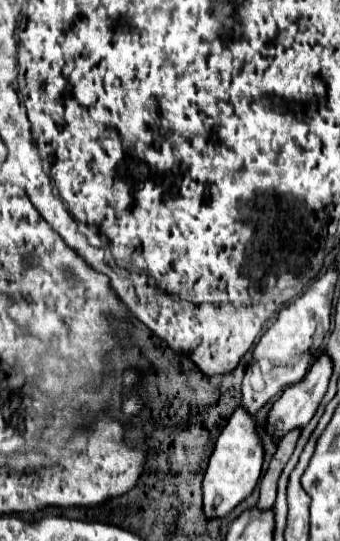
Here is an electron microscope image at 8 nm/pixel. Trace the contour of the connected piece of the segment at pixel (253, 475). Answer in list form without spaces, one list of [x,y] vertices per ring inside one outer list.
[[[238,407],[230,417],[228,425],[222,429],[204,473],[202,513],[206,519],[222,519],[230,515],[230,511],[238,507],[252,493],[260,477],[262,457],[264,457],[264,451],[262,451],[262,441],[256,433],[254,417],[250,417],[246,411],[242,411],[242,407]]]

